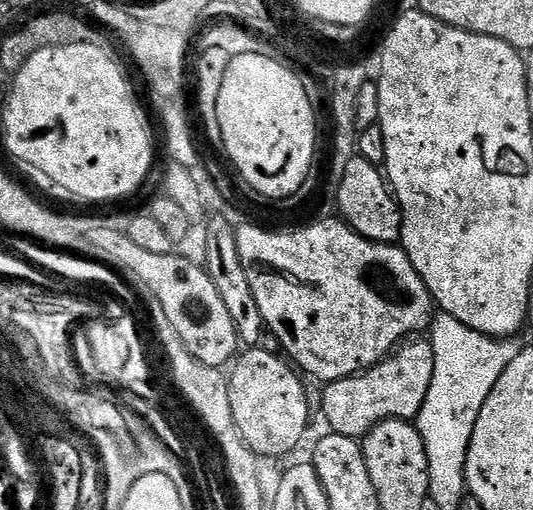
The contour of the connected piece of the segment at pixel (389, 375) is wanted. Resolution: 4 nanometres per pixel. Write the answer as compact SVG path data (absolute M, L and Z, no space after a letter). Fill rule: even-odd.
M410 338L374 367L343 380L331 380L322 392L322 416L331 433L361 441L374 427L385 420L413 421L428 386L432 386L434 355L429 339Z

